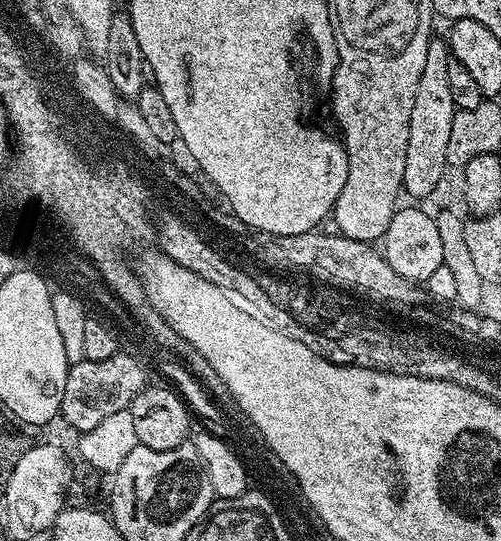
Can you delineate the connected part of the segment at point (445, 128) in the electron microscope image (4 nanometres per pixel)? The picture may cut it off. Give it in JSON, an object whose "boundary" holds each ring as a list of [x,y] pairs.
{"boundary":[[[431,38],[424,73],[420,73],[420,85],[416,85],[416,101],[412,104],[412,118],[408,121],[408,157],[404,157],[402,189],[414,201],[422,201],[418,199],[432,194],[448,173],[448,137],[451,136],[456,110],[448,86],[448,61],[451,57],[450,45],[445,38]]]}

